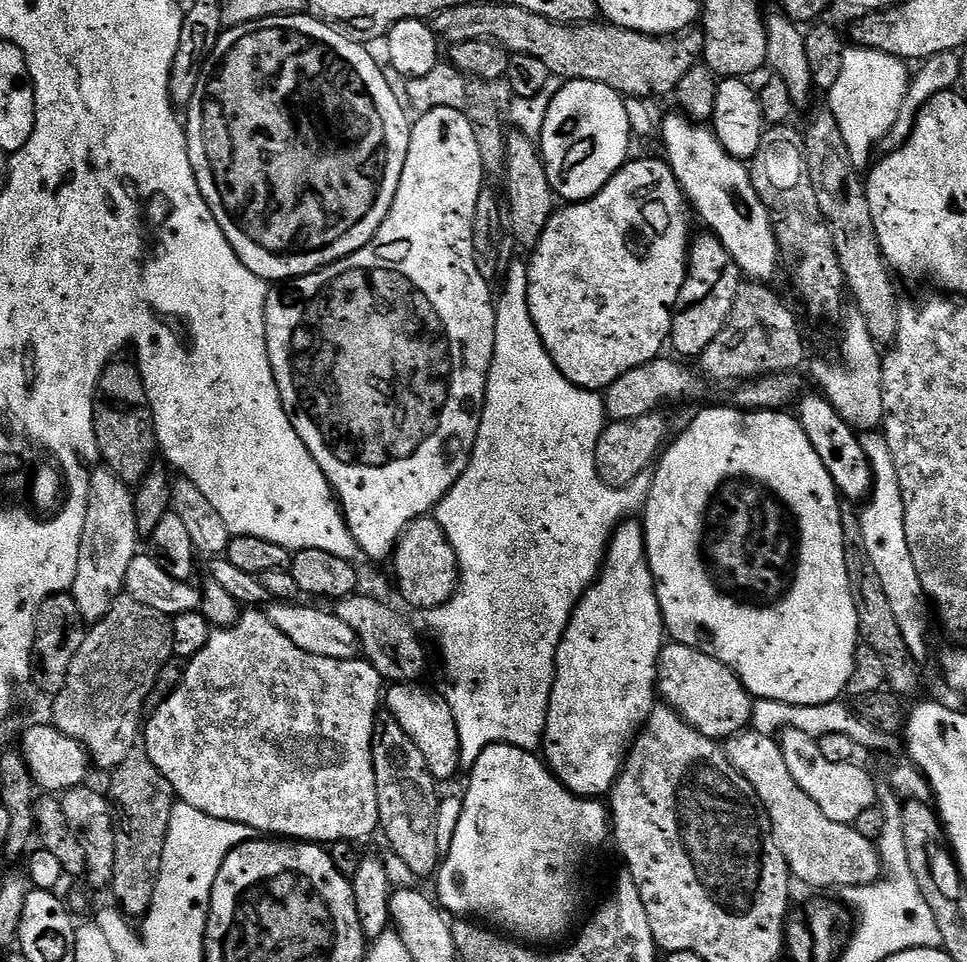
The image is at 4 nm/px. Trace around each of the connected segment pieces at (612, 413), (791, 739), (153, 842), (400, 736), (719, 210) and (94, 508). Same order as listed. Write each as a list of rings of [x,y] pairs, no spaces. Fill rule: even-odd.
[[[657,358],[622,374],[603,393],[604,410],[609,421],[637,420],[651,412],[663,409],[663,404],[676,404],[679,400],[696,400],[704,392],[706,380],[695,367],[687,368],[687,363],[679,359]]]
[[[783,729],[779,737],[786,765],[794,776],[794,782],[818,804],[822,813],[833,822],[855,825],[856,819],[876,800],[876,784],[868,772],[859,768],[859,763],[835,764],[822,758],[819,743],[802,729]]]
[[[143,750],[132,752],[130,758],[116,767],[111,776],[112,785],[106,788],[106,792],[118,813],[118,829],[115,836],[114,878],[110,888],[114,890],[117,905],[126,916],[142,918],[153,904],[161,876],[162,854],[168,837],[165,826],[170,822],[172,807],[178,803],[176,791]]]
[[[393,718],[379,721],[376,741],[372,744],[378,786],[380,828],[395,854],[416,876],[433,877],[442,860],[442,843],[439,840],[440,796],[436,793],[438,781],[428,767],[422,750]]]
[[[684,114],[677,115],[668,116],[662,120],[664,148],[668,151],[666,153],[668,165],[674,170],[680,183],[680,189],[687,196],[689,205],[699,219],[701,216],[708,223],[707,231],[717,236],[722,246],[726,246],[726,250],[732,255],[734,262],[740,267],[745,277],[756,282],[772,282],[780,264],[782,268],[780,244],[776,241],[776,232],[772,228],[772,216],[766,210],[758,190],[754,188],[749,165],[743,160],[735,160],[722,146],[722,142],[718,140],[711,127],[703,123],[695,123]]]
[[[107,466],[91,473],[88,497],[88,518],[84,527],[84,546],[80,565],[70,594],[78,602],[85,621],[104,619],[112,611],[112,604],[125,591],[128,571],[138,555],[136,548],[142,543],[136,517],[136,497],[133,489]]]

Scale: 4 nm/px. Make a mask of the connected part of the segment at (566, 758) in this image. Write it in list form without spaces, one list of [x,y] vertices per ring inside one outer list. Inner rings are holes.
[[[629,518],[617,526],[612,534],[612,541],[608,543],[608,553],[604,556],[604,567],[591,586],[584,591],[584,597],[576,603],[576,609],[572,611],[572,621],[566,626],[562,642],[558,646],[556,655],[556,677],[550,694],[550,706],[546,714],[546,730],[544,731],[544,743],[542,756],[552,773],[576,796],[585,798],[604,798],[611,793],[616,779],[624,768],[624,762],[636,743],[636,737],[640,735],[645,724],[652,716],[652,711],[658,706],[658,681],[660,679],[660,651],[666,643],[666,629],[664,627],[664,615],[660,609],[660,599],[656,593],[656,579],[652,577],[652,571],[648,565],[648,547],[644,541],[644,526],[639,519]]]

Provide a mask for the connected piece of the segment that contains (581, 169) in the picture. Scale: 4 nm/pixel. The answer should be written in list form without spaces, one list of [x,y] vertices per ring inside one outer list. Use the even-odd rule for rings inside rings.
[[[569,80],[554,97],[549,106],[546,123],[546,163],[550,186],[557,197],[564,202],[590,200],[597,196],[610,182],[618,169],[624,167],[629,159],[628,143],[634,140],[630,130],[630,118],[626,118],[625,97],[615,92],[610,86],[585,80]]]

